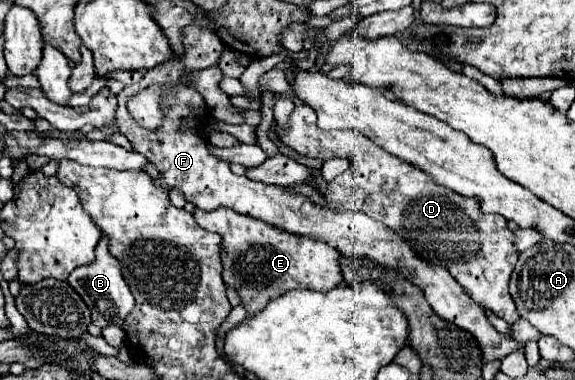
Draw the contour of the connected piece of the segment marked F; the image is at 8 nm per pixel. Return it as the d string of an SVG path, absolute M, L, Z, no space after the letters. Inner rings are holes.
M195 21L191 27L183 29L183 45L185 45L185 55L181 59L173 57L171 61L149 69L145 73L143 81L139 81L131 87L125 87L117 95L119 97L117 127L131 141L133 149L137 153L141 153L143 157L147 157L149 163L153 163L157 167L157 171L159 171L159 177L155 179L157 187L163 187L163 191L167 191L167 193L173 189L181 191L185 201L193 203L197 209L203 209L203 211L215 211L219 207L229 207L237 213L251 215L255 219L263 219L269 225L291 231L295 235L305 235L311 239L325 241L327 245L343 251L345 257L349 257L349 259L365 255L365 257L373 259L375 263L399 267L403 277L407 277L411 283L415 283L417 287L421 287L425 291L431 309L441 319L445 319L445 321L457 325L459 329L467 331L469 335L473 335L473 339L477 341L477 347L481 351L483 363L501 361L513 351L525 353L525 347L521 343L517 343L513 337L507 337L507 335L501 335L495 331L495 327L485 317L485 311L459 287L459 283L449 275L449 271L445 267L433 267L433 265L425 263L423 259L419 259L415 255L415 251L411 251L411 247L407 243L403 243L383 223L379 223L363 213L335 211L329 207L315 205L307 197L293 193L287 187L269 185L269 183L255 183L255 181L247 179L245 175L239 177L239 175L231 173L229 163L215 159L209 153L207 139L189 131L191 127L197 127L203 121L207 121L209 113L205 109L203 97L191 87L181 87L179 77L181 77L181 71L187 71L187 69L205 69L205 67L217 65L225 45L221 43L221 39L215 35L213 29L201 29L199 21ZM151 85L169 85L171 87L171 101L163 103L163 125L157 129L145 129L145 127L137 125L137 121L129 115L127 110L129 98Z

